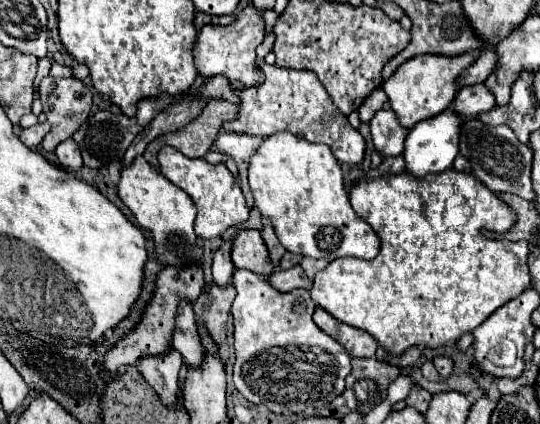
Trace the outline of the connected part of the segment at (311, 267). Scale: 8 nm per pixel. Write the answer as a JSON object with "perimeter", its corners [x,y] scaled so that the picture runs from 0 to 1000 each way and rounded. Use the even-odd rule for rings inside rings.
{"perimeter":[[[559,608],[559,618],[556,618],[556,627],[559,627],[559,637],[567,642],[567,651],[570,651],[570,656],[581,656],[581,646],[585,646],[585,642],[593,642],[593,637],[600,637],[600,632],[604,632],[604,623],[607,623],[607,618],[578,613],[578,608]]]}

